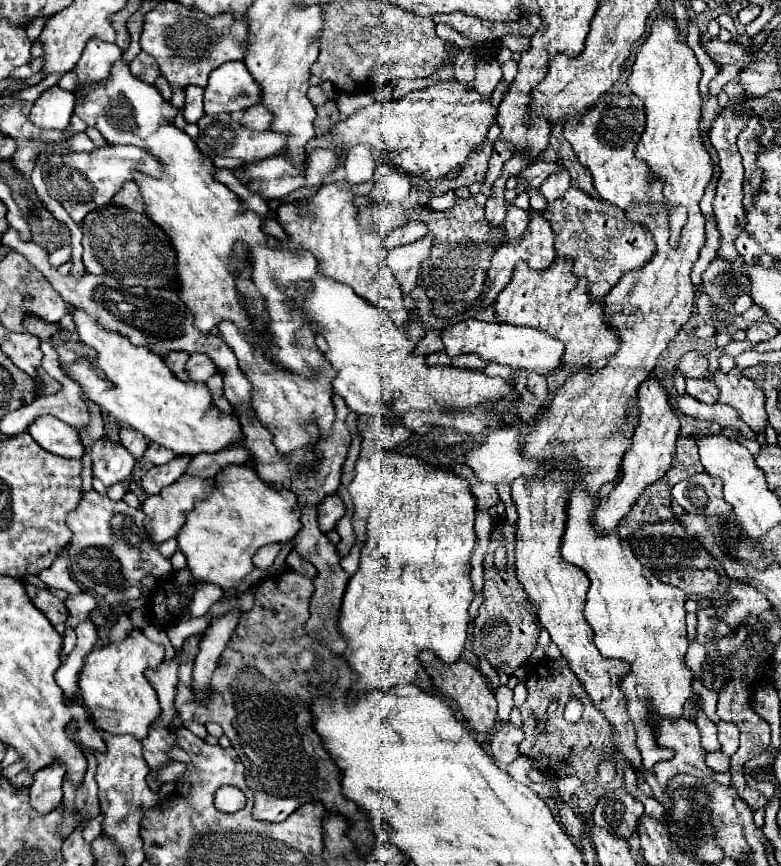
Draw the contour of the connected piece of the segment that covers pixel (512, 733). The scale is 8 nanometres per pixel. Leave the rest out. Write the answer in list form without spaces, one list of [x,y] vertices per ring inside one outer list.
[[[512,723],[500,725],[500,729],[492,735],[492,741],[490,741],[490,751],[498,767],[504,769],[520,755],[518,745],[522,739],[524,739],[522,729],[516,729]]]

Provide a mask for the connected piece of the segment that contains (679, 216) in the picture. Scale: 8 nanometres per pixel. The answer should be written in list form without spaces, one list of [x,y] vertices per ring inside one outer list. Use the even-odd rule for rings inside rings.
[[[670,207],[668,211],[669,227],[671,231],[670,245],[676,246],[680,232],[687,221],[687,210],[684,207]]]

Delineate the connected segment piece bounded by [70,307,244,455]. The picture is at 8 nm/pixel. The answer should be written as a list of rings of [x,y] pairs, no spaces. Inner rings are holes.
[[[72,307],[72,315],[80,341],[94,347],[98,351],[98,357],[78,359],[70,371],[70,377],[86,389],[86,395],[98,403],[102,411],[110,415],[110,419],[120,425],[130,425],[150,441],[172,449],[178,455],[210,453],[220,451],[220,447],[228,447],[230,443],[244,443],[240,415],[236,411],[222,415],[222,411],[212,405],[210,389],[206,383],[180,381],[166,367],[164,359],[152,353],[148,347],[136,347],[126,337],[98,327],[96,321],[82,309]],[[96,365],[104,371],[114,389],[108,389],[106,379],[100,379],[94,373]]]

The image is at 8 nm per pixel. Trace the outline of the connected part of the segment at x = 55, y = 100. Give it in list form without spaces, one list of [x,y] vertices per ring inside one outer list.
[[[58,85],[42,93],[42,97],[32,105],[28,119],[40,129],[66,131],[70,117],[74,113],[76,97],[72,91],[64,91]]]

